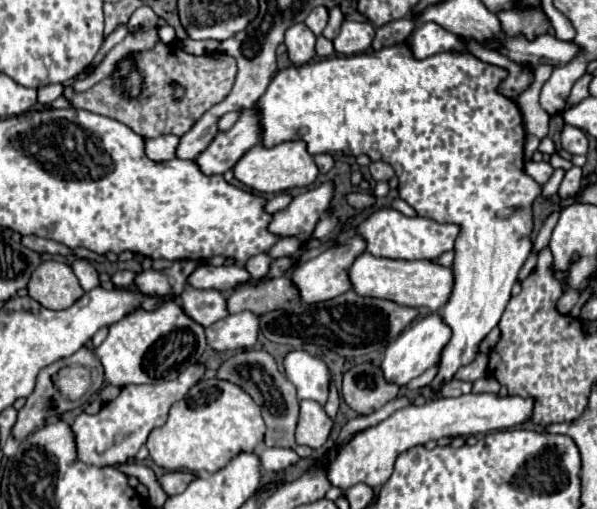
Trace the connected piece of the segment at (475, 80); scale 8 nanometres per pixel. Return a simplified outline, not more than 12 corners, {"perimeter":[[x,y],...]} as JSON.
{"perimeter":[[475,55],[277,71],[259,141],[369,155],[459,223],[435,393],[531,253],[523,117]]}

